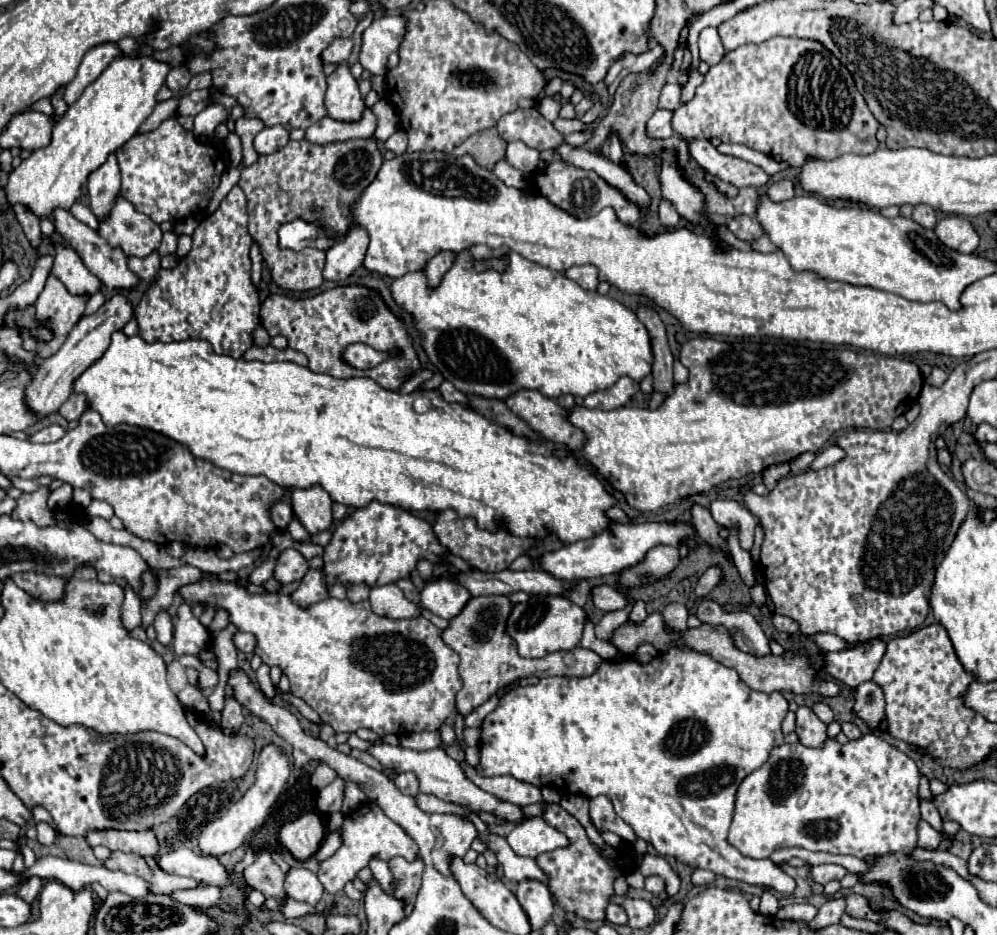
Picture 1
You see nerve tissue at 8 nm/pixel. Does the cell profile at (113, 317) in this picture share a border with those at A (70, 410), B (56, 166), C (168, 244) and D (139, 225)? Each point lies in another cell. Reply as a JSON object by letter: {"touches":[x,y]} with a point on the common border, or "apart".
{"A":{"touches":[64,401]},"B":"apart","C":"apart","D":"apart"}

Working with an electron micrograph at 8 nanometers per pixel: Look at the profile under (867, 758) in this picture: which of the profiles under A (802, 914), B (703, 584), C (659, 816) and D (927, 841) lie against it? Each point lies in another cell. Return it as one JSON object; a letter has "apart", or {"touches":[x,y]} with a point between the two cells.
{"A":"apart","B":"apart","C":{"touches":[734,807]},"D":{"touches":[917,832]}}

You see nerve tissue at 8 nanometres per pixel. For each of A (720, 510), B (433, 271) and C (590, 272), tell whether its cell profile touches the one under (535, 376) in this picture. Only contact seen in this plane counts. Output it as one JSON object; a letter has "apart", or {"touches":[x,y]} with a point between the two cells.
{"A":"apart","B":{"touches":[441,278]},"C":{"touches":[577,283]}}

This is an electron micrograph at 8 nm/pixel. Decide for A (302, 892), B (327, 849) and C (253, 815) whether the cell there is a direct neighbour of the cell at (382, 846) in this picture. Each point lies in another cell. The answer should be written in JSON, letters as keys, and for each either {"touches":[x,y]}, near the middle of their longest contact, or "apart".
{"A":{"touches":[320,882]},"B":{"touches":[336,849]},"C":"apart"}

